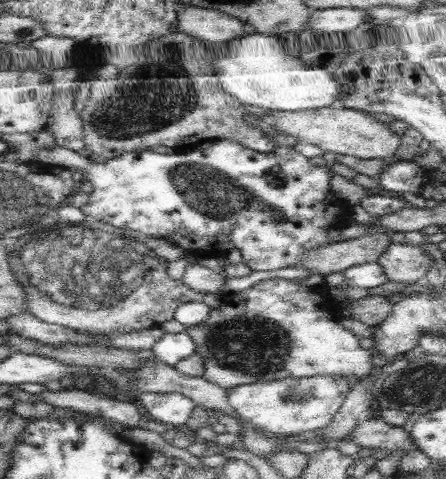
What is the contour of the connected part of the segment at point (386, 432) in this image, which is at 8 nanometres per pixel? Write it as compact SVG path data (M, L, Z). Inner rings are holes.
M365 418L348 438L364 448L381 449L389 454L401 452L404 456L418 449L410 432L403 427L391 426L382 419Z

